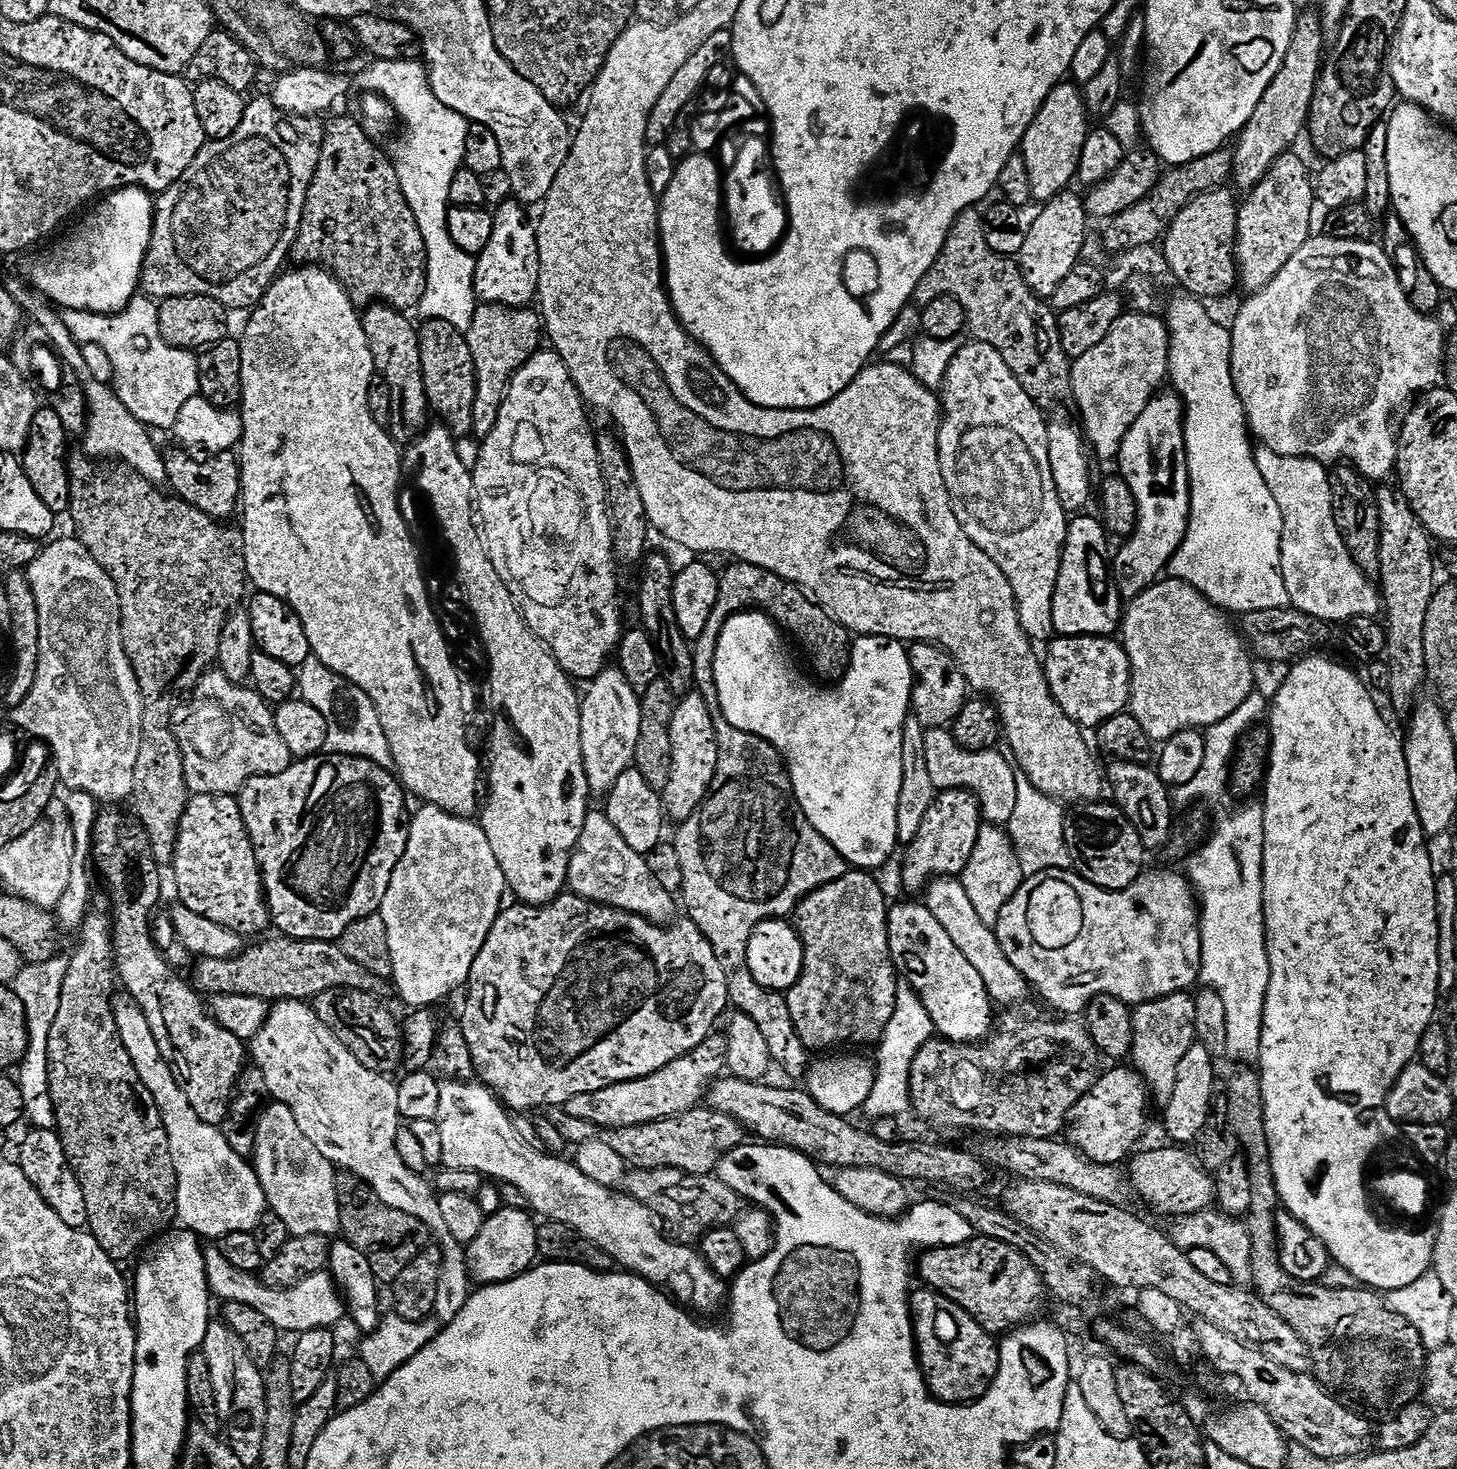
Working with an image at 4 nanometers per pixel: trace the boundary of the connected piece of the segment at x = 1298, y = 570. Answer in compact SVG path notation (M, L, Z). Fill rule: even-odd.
M1261 447L1257 451L1257 464L1263 480L1270 486L1275 501L1283 511L1282 562L1283 580L1286 582L1289 603L1296 611L1307 614L1312 619L1323 622L1347 623L1354 617L1376 616L1382 608L1382 594L1379 587L1368 580L1354 560L1344 538L1344 533L1337 526L1333 512L1335 491L1332 482L1323 468L1321 461L1308 457L1280 455L1272 448Z

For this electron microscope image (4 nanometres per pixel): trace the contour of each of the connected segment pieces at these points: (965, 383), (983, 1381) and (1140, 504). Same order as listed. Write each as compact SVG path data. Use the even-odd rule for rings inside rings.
M974 342L968 349L964 348L953 358L952 364L949 365L946 381L948 381L949 394L962 407L968 408L969 432L960 440L960 453L956 456L956 473L951 473L950 476L950 491L956 509L956 517L964 525L964 529L968 531L968 537L987 556L991 556L1006 574L1010 586L1016 595L1016 605L1020 609L1020 624L1024 627L1024 631L1029 634L1040 632L1040 636L1044 639L1044 642L1051 641L1056 632L1054 618L1052 617L1054 594L1056 593L1056 583L1058 582L1058 574L1060 573L1060 560L1064 557L1064 544L1068 540L1070 516L1069 513L1064 511L1064 504L1060 500L1059 492L1056 491L1056 479L1052 473L1052 463L1050 462L1050 454L1048 453L1050 447L1050 431L1048 432L1047 426L1044 425L1044 416L1040 413L1040 410L1042 410L1041 405L1027 392L1025 381L1017 376L1014 368L1003 358L1000 349L994 345Z
M951 1302L942 1304L933 1314L932 1324L936 1327L936 1340L944 1347L948 1360L944 1360L942 1353L936 1352L932 1361L926 1364L926 1372L932 1383L932 1395L949 1404L976 1402L979 1396L987 1394L992 1379L1000 1372L1000 1352L996 1349L995 1340L997 1337L980 1325L962 1306ZM947 1380L960 1385L955 1388L952 1384L944 1384Z
M1157 395L1150 406L1146 408L1134 422L1120 448L1118 463L1119 475L1132 491L1135 504L1139 508L1139 517L1135 521L1135 529L1127 538L1124 549L1114 556L1114 572L1118 577L1118 587L1125 597L1135 598L1140 593L1152 587L1161 579L1160 571L1171 565L1172 557L1185 543L1190 532L1190 517L1192 514L1192 480L1188 476L1188 451L1184 445L1184 412L1185 404L1179 395Z

